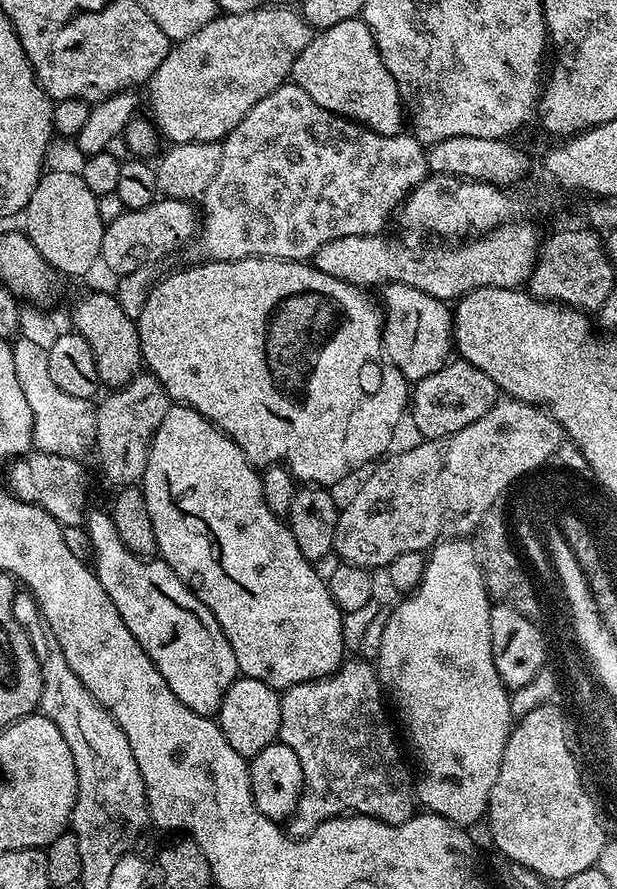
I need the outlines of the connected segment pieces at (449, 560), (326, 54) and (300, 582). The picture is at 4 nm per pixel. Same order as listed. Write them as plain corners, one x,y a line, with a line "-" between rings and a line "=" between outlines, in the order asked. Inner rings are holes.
460,538
456,542
446,542
441,540
427,553
424,573
420,579
420,584
414,591
403,597
404,600
393,612
387,613
388,621
386,630
382,630
382,646
378,650
374,667
376,675
380,677
381,685
389,693
390,700
396,703
396,712
400,715
402,723
408,727
408,736
412,739
412,744
416,747
416,756
420,759
420,768
424,771
424,777
419,777
416,784
416,794
419,803
427,811
438,814
450,822
461,826
476,824
485,819
488,811
488,799
490,790
494,790
494,782
498,779
498,770
502,766
502,754
506,750
508,735
512,733
514,717
512,715
512,697
510,690
502,682
498,670
494,666
494,654
492,653
492,639
490,638
490,603
488,588
485,584
484,569
481,557
478,555
478,548
471,539
=
363,19
338,22
338,26
317,31
310,46
298,54
291,79
299,88
306,90
318,106
355,120
372,132
399,136
405,131
406,113
400,103
400,91
390,70
386,70
372,32
=
185,404
169,407
166,418
158,426
150,446
150,458
146,462
146,474
142,481
146,510
150,510
150,522
154,526
156,551
159,559
165,560
178,574
178,578
195,596
200,599
218,618
218,626
222,626
222,634
226,634
226,642
230,642
230,650
234,650
236,667
241,677
249,676
258,682
266,682
266,686
283,690
311,680
320,680
331,676
345,659
344,653
344,620
339,606
330,594
325,577
315,572
313,561
307,560
298,550
298,542
294,542
294,534
281,517
266,506
266,498
262,494
260,472
242,454
242,450
221,428
213,426
202,414
-
168,442
184,442
184,456
196,458
196,464
202,466
204,472
212,474
216,482
224,482
224,532
216,532
216,526
206,528
208,532
192,532
186,526
186,518
180,516
172,494
166,496
166,480
158,470
156,458
172,456
172,450
162,450

